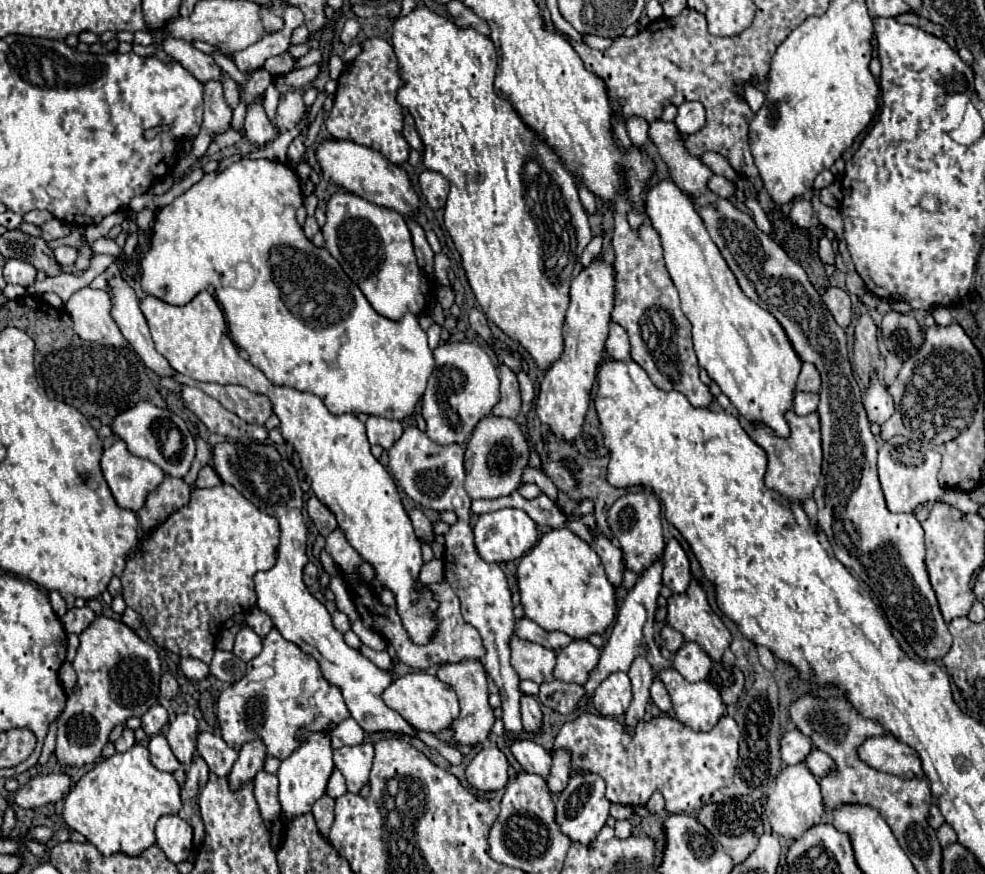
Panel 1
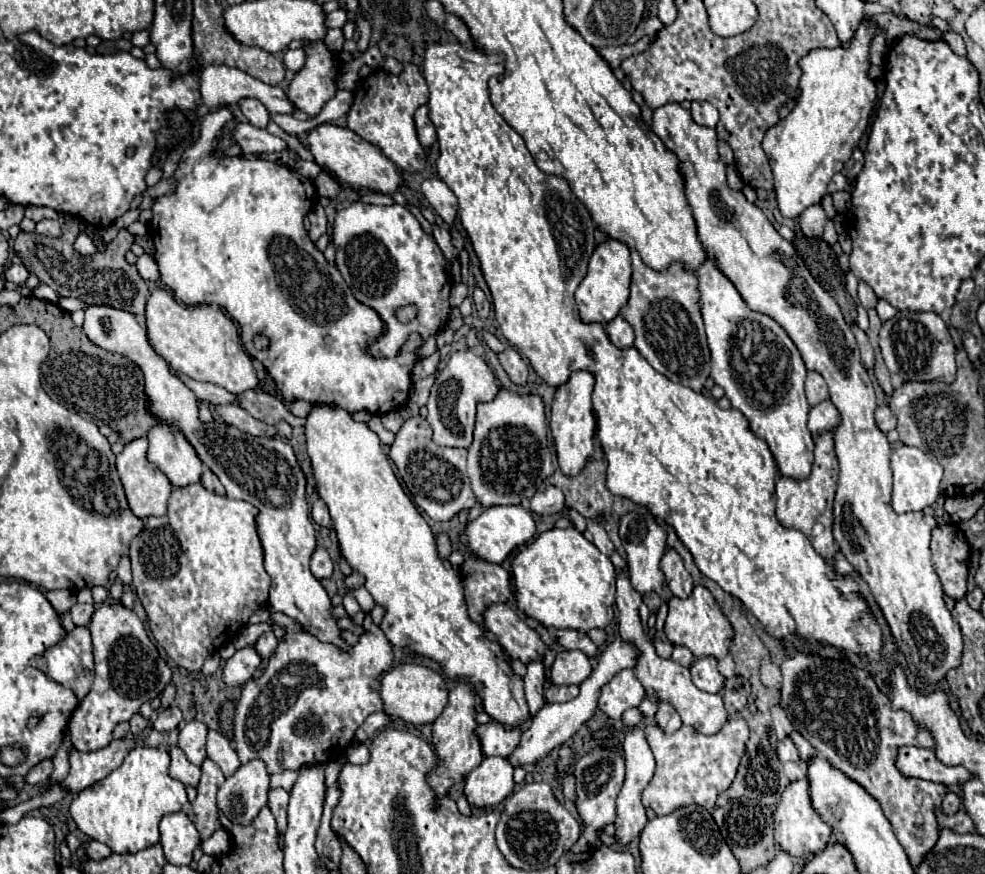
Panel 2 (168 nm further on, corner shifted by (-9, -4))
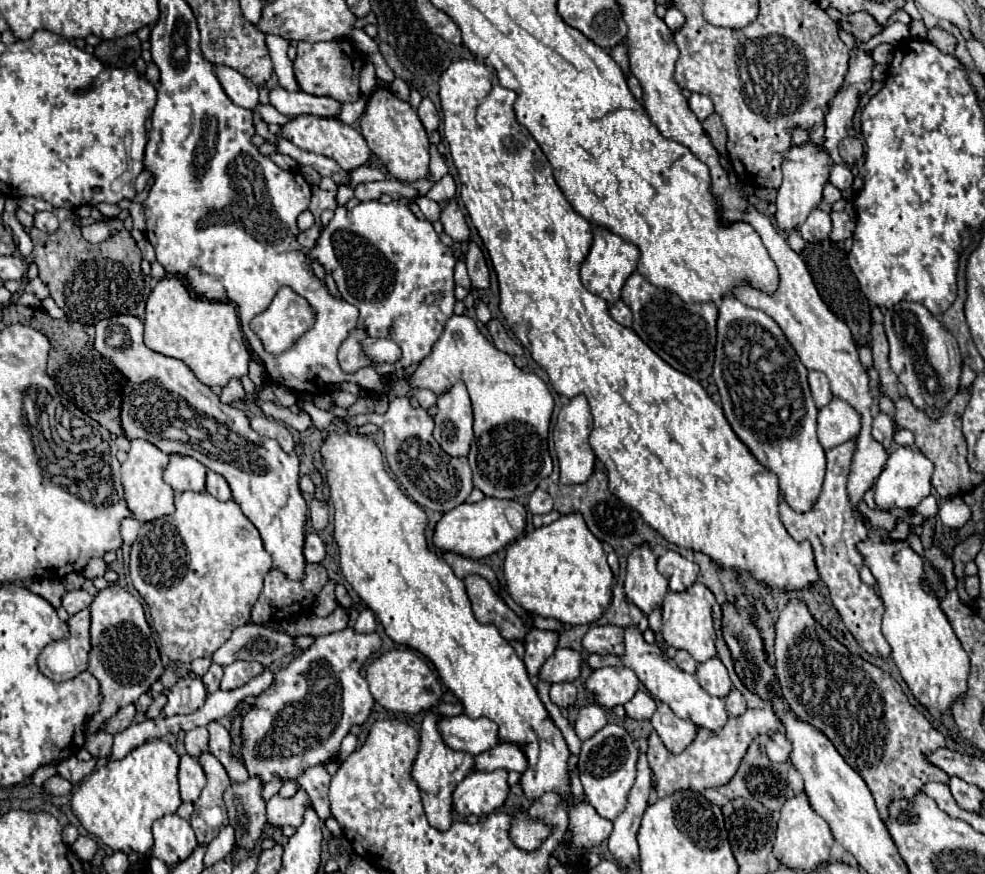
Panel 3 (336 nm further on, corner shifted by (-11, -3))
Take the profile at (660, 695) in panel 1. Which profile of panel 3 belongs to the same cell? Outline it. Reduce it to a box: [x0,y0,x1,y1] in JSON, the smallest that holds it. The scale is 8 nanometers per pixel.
[651,703,697,753]

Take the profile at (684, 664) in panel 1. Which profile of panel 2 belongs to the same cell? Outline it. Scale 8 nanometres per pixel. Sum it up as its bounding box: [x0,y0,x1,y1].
[691,656,725,694]

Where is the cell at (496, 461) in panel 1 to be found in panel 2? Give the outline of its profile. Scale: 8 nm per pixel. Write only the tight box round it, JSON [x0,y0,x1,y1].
[467,386,551,508]

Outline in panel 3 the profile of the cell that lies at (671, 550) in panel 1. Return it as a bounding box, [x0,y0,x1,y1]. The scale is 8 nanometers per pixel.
[657,551,699,591]

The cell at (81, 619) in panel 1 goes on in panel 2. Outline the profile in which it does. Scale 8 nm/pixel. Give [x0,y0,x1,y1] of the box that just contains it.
[71,604,95,626]

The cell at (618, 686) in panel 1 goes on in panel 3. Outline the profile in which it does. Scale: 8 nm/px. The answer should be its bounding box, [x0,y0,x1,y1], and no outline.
[587,667,639,709]

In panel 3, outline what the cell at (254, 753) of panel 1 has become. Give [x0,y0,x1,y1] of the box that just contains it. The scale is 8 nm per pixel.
[223,775,267,851]

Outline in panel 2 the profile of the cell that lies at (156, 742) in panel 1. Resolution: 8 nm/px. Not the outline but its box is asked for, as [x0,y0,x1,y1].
[169,746,201,788]

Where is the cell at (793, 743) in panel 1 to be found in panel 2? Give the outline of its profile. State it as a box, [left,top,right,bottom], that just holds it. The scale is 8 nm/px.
[777,738,799,762]

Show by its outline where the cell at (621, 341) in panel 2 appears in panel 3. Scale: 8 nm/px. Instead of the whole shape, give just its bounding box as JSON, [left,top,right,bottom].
[609,299,631,327]

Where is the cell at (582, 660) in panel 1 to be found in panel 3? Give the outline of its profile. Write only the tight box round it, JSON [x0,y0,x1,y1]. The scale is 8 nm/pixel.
[541,649,583,683]

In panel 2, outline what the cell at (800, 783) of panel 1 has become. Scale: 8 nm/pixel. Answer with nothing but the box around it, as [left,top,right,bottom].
[773,778,831,858]

